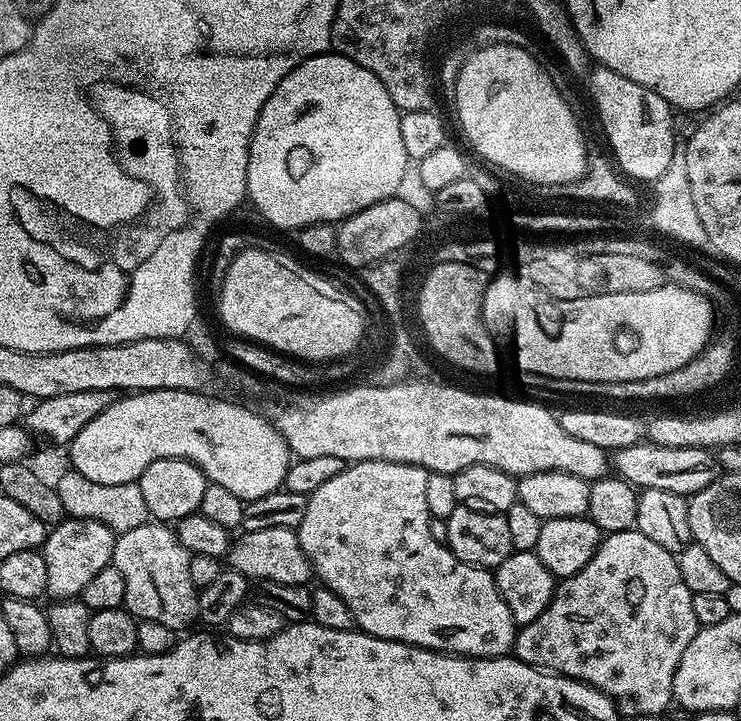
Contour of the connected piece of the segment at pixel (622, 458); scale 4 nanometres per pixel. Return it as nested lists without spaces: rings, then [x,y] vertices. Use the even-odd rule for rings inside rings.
[[[641,442],[634,446],[615,449],[610,460],[615,475],[625,480],[637,490],[670,490],[685,498],[692,497],[698,490],[706,490],[715,480],[719,480],[722,469],[715,455],[707,448],[694,446],[658,446],[651,442]]]

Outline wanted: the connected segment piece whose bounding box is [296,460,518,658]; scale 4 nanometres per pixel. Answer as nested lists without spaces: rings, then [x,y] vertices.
[[[396,462],[349,463],[307,496],[306,514],[296,529],[298,542],[312,563],[315,579],[350,606],[353,625],[359,631],[453,656],[509,655],[516,646],[518,625],[498,590],[495,575],[454,558],[447,544],[434,542],[434,534],[430,534],[433,518],[426,506],[428,474],[424,468]]]

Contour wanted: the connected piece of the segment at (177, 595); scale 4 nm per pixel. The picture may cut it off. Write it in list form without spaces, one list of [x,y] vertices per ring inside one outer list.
[[[149,522],[134,526],[116,537],[111,567],[118,569],[126,582],[124,607],[137,621],[149,620],[179,633],[197,623],[198,589],[190,582],[192,553],[178,542],[175,531],[167,523]]]

